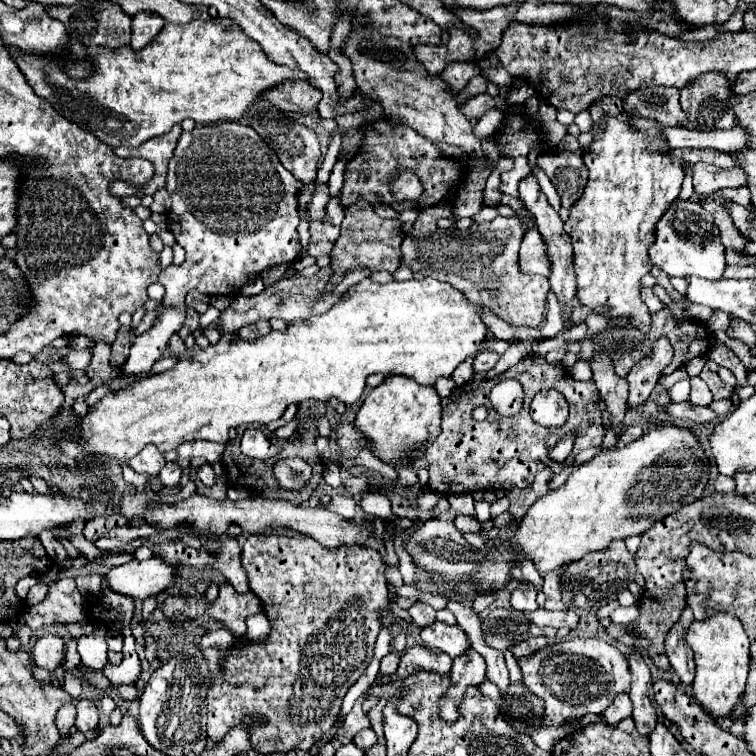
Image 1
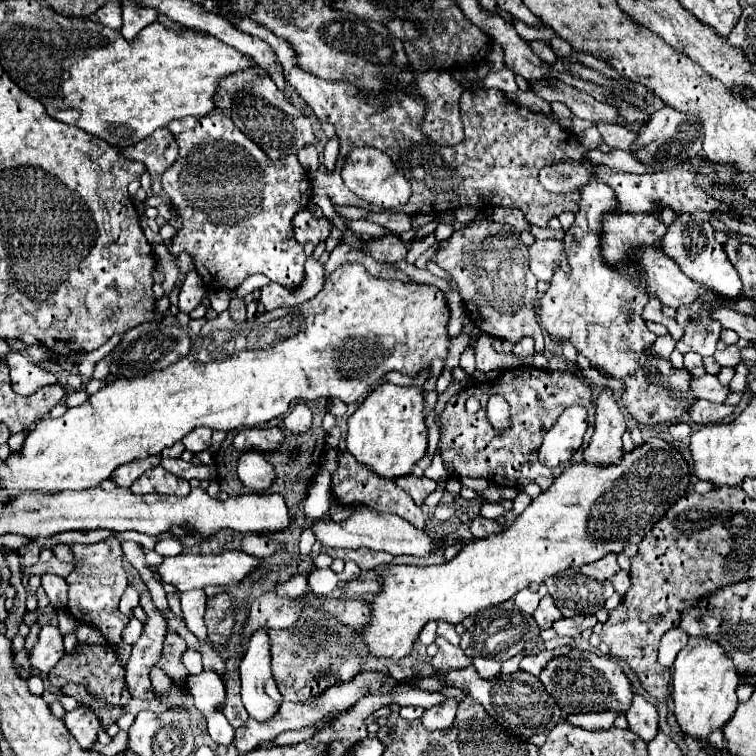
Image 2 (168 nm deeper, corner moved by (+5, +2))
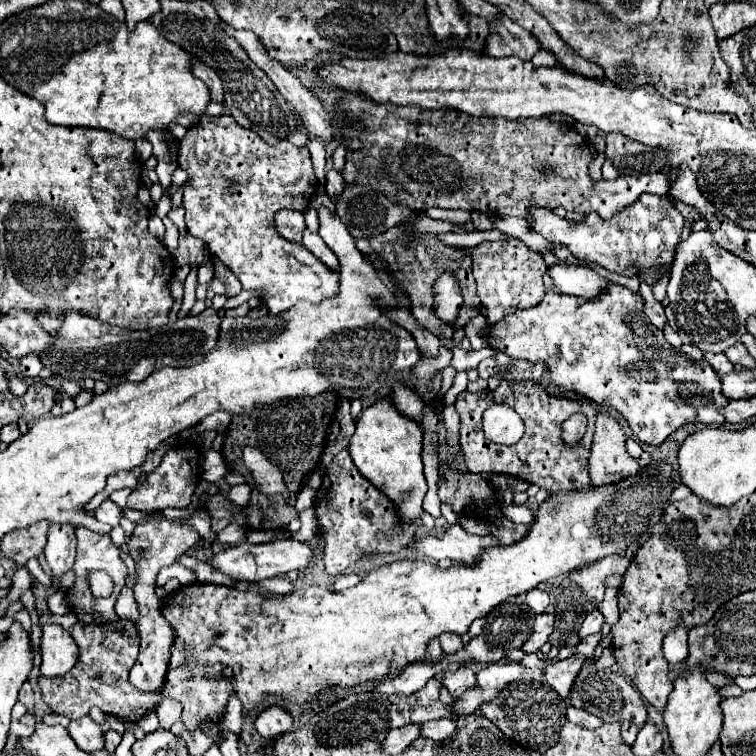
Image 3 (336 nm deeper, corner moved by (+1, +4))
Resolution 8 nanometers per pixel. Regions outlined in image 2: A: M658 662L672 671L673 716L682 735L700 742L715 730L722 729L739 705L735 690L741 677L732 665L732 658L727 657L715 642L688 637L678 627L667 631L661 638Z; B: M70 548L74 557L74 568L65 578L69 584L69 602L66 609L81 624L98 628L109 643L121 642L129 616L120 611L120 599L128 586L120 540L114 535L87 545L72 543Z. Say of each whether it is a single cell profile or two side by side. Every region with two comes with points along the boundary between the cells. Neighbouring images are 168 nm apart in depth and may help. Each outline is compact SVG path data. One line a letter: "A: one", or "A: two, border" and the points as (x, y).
A: two, border (689, 637), (676, 654), (671, 668)
B: one

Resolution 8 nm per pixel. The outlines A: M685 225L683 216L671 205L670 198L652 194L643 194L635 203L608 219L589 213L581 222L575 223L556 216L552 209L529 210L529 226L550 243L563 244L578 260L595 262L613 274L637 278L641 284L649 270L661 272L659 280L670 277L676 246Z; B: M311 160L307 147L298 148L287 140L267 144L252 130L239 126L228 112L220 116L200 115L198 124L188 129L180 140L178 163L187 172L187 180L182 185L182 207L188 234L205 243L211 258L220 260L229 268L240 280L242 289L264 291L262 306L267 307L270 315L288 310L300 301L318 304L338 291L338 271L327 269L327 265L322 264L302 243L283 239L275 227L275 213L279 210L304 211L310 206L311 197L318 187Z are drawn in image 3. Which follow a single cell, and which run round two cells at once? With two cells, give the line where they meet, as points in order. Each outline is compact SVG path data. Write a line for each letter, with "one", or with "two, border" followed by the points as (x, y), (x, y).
A: one
B: one

